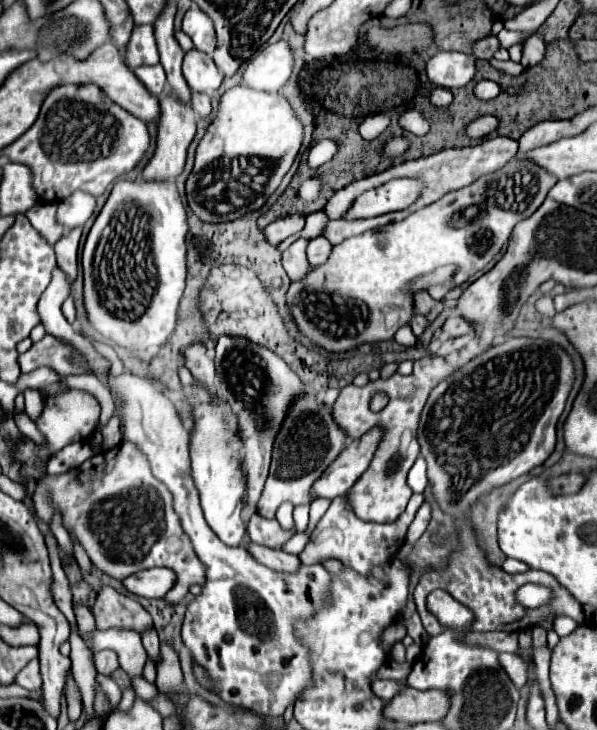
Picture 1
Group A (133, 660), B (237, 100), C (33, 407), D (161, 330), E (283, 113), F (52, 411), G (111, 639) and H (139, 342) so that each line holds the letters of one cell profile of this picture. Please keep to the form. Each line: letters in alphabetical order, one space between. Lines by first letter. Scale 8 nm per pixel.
A G
B E
C
D H
F

